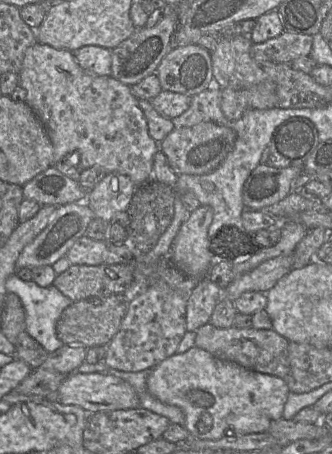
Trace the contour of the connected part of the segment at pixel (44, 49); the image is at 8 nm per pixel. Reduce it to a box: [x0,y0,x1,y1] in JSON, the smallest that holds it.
[18,42,160,186]

